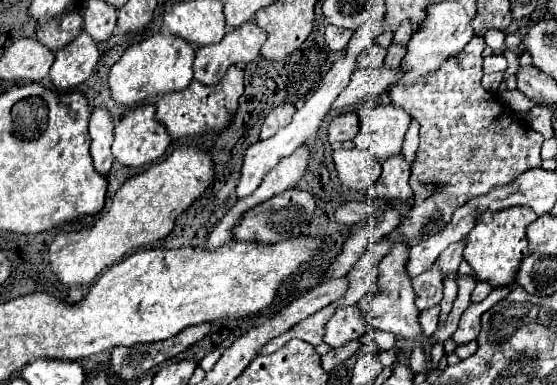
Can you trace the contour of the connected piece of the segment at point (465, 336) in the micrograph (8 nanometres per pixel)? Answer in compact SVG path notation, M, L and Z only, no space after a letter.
M500 287L500 289L492 291L482 303L472 303L472 305L464 311L464 315L460 317L460 325L458 325L458 329L454 331L454 335L452 335L456 347L458 347L458 345L466 345L466 343L470 343L470 341L474 341L474 339L478 337L482 313L488 311L492 305L496 305L496 301L504 299L510 291L512 291L512 287Z

